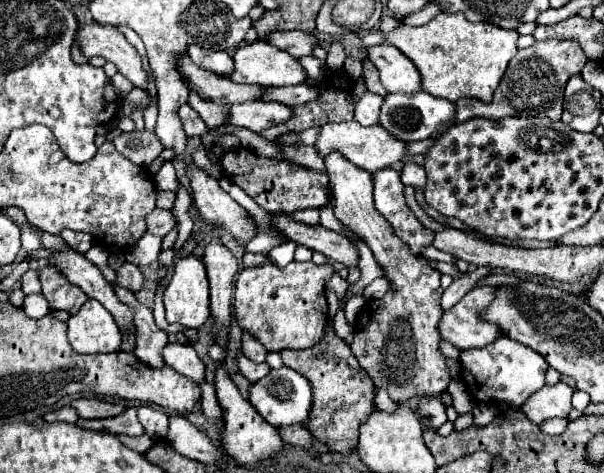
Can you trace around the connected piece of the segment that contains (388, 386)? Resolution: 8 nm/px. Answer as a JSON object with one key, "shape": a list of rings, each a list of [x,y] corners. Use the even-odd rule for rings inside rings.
{"shape":[[[339,150],[329,152],[323,160],[331,180],[331,206],[335,218],[365,240],[379,264],[385,266],[385,278],[391,282],[389,292],[381,300],[369,300],[363,306],[351,352],[373,384],[385,388],[393,402],[401,404],[413,396],[439,396],[451,382],[447,360],[439,350],[441,336],[437,330],[439,316],[443,314],[443,288],[439,286],[441,274],[435,270],[423,270],[427,264],[417,260],[401,240],[395,240],[391,224],[387,224],[373,206],[371,174],[367,170],[349,162]]]}

